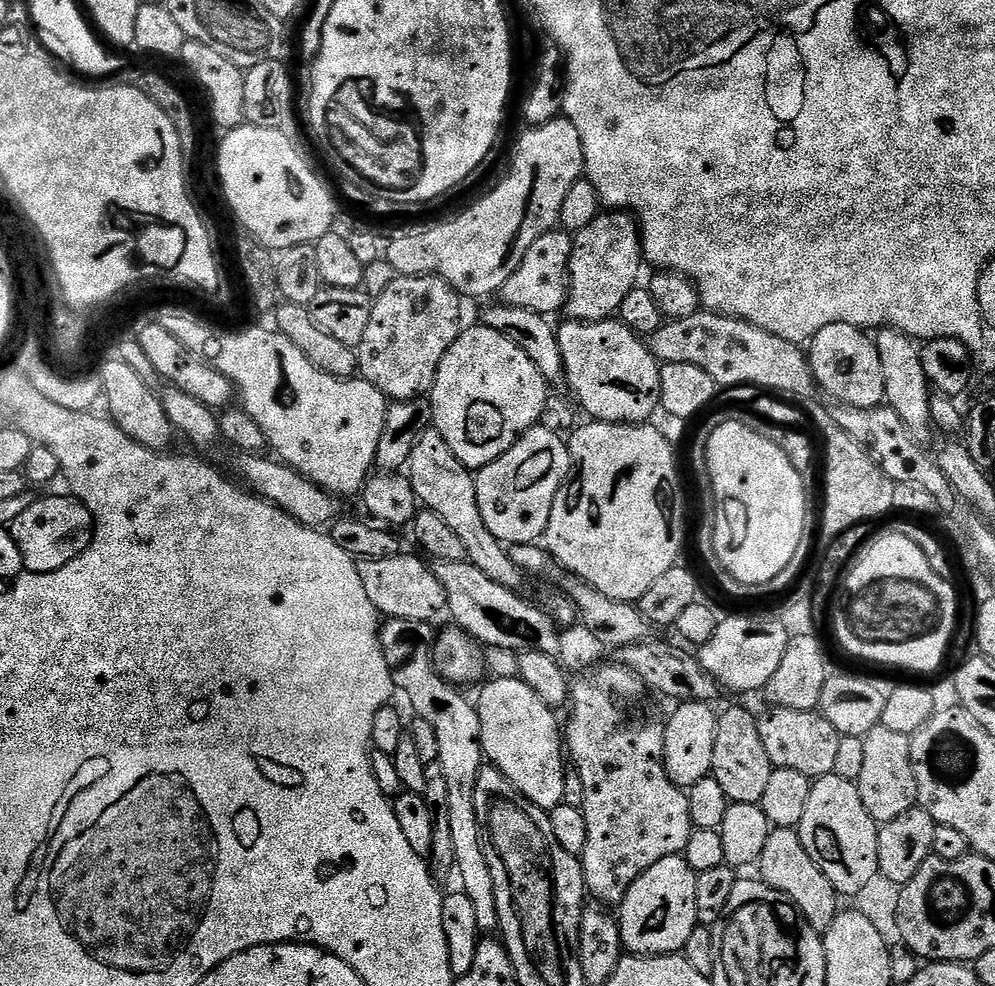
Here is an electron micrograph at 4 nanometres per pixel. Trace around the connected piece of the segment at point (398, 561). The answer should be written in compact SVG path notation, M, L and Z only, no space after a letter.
M401 554L381 560L359 561L362 590L366 590L370 602L374 602L381 617L436 622L440 615L443 617L447 613L448 599L442 582L438 582L429 561L417 556Z

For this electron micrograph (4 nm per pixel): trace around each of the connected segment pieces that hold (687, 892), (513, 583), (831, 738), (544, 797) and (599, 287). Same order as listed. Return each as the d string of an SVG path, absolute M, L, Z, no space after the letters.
M683 855L654 862L618 906L620 941L633 956L671 956L683 953L690 934L696 927L694 886L697 873L684 861Z
M429 430L426 434L422 434L422 438L418 438L418 446L414 446L414 454L410 454L408 459L406 475L408 481L414 486L414 494L420 499L421 505L427 511L438 514L438 518L442 518L442 522L446 522L446 526L450 526L450 530L454 530L454 534L458 534L459 540L466 545L468 563L478 566L478 570L482 570L482 574L486 574L486 578L498 582L498 586L516 590L521 587L520 583L525 583L524 573L518 570L518 566L514 566L514 562L510 562L508 551L502 547L500 541L494 538L494 534L490 534L490 530L486 530L486 522L482 522L482 510L478 510L478 494L476 493L476 478L473 469L458 462L454 450L450 450L450 446L446 446L446 438L442 438L440 433L435 430Z
M785 708L767 709L768 713L758 720L758 734L762 734L762 746L770 754L773 768L798 770L809 778L831 776L834 773L834 757L838 754L840 732L826 722L826 718L817 710L786 710Z
M492 678L479 689L478 711L481 720L481 746L487 763L502 770L506 778L528 799L545 810L557 808L564 803L564 769L566 748L562 743L562 724L556 721L553 709L522 679L502 680Z
M624 210L599 214L581 232L575 233L572 258L568 267L568 301L563 311L568 320L590 324L611 320L617 315L630 290L641 283L640 264L645 263L640 246L640 225Z

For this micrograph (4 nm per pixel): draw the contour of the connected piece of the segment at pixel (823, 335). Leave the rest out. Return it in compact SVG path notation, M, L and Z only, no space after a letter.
M849 324L826 326L826 330L818 330L818 334L810 341L806 355L817 389L833 396L837 405L849 408L879 408L885 403L881 359L875 339L865 329Z

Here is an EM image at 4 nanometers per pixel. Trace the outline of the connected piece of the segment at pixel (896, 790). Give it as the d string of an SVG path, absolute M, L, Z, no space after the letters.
M880 723L862 739L866 746L864 765L862 774L855 780L858 794L862 794L862 806L866 806L877 825L894 822L894 818L902 818L902 814L918 804L918 782L914 782L914 766L910 762L910 737Z

